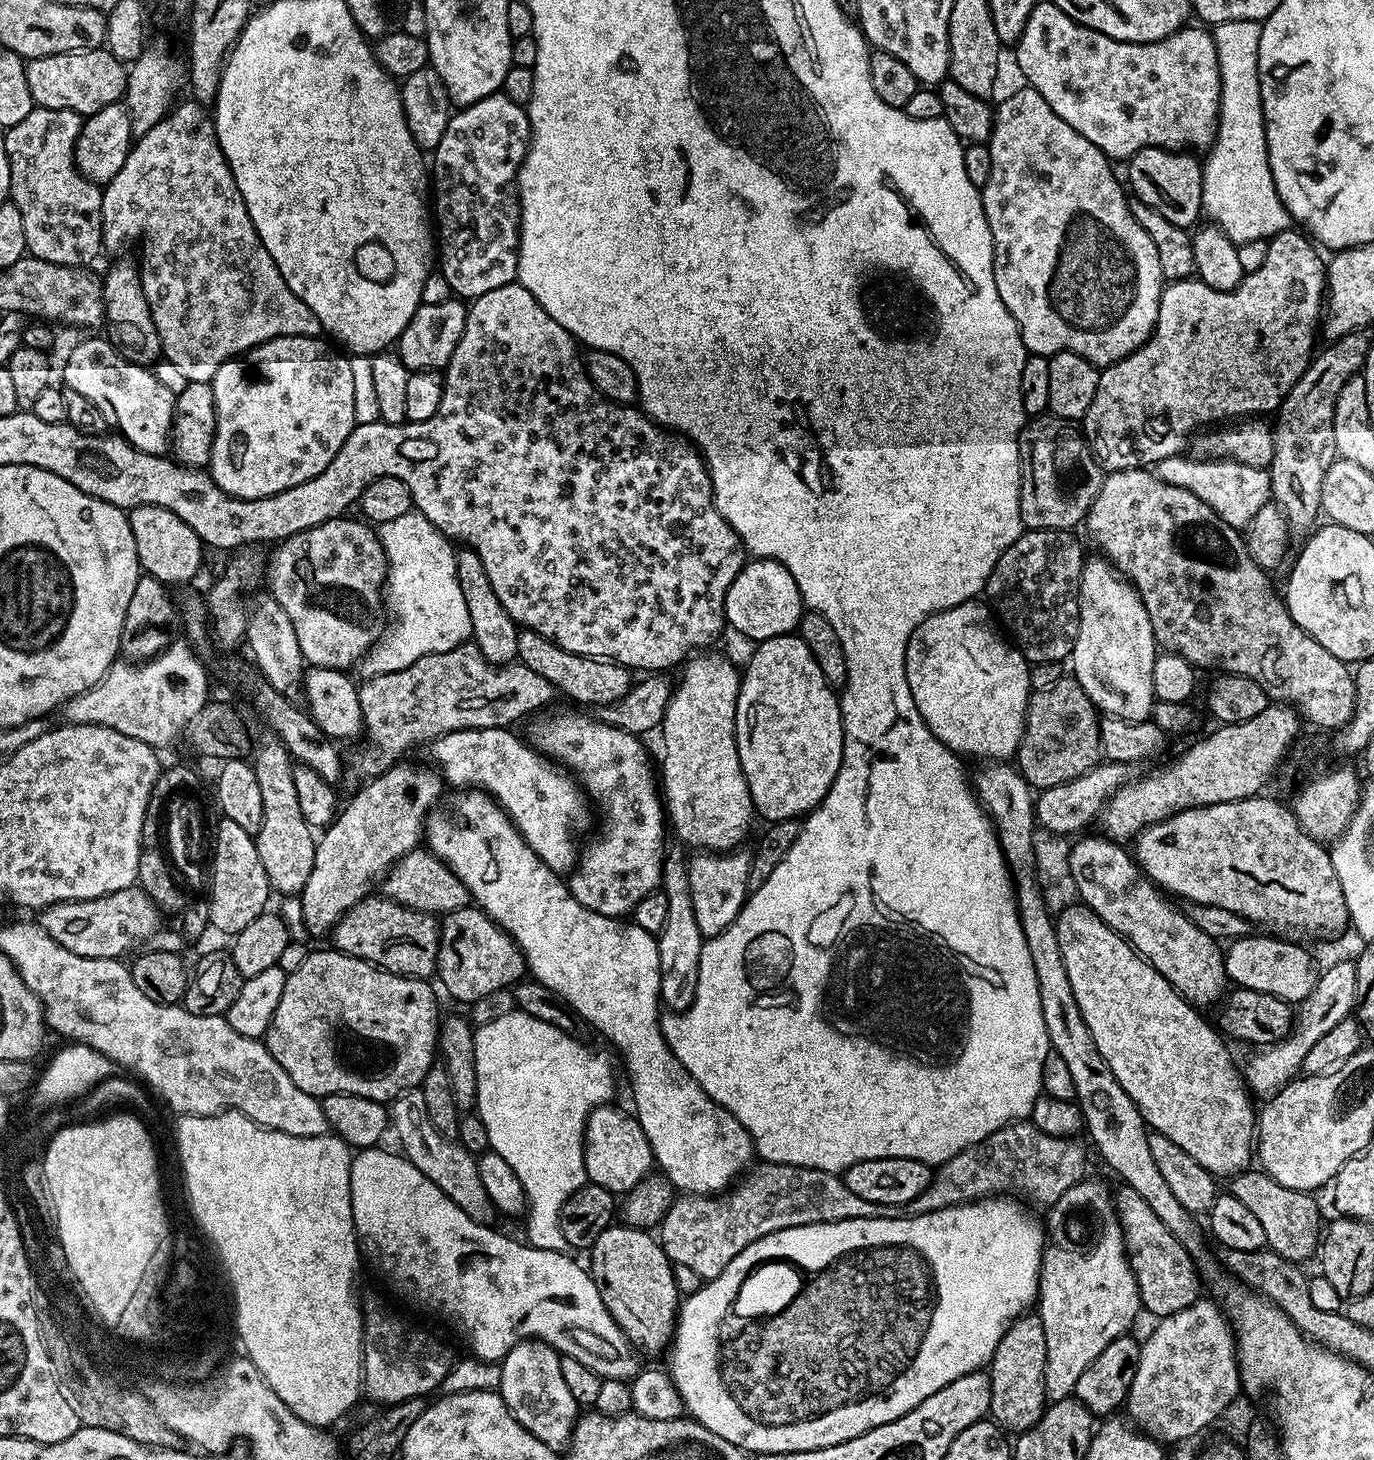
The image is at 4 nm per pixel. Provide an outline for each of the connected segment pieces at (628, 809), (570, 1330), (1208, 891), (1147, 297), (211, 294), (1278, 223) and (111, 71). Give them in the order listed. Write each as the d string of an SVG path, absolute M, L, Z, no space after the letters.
M575 707L572 708L556 708L551 710L541 711L539 714L533 715L527 721L528 736L526 735L527 743L530 744L541 756L557 763L561 768L567 770L578 781L581 788L584 789L589 801L593 805L600 807L600 812L604 815L604 821L600 824L600 833L589 842L588 845L583 845L582 851L579 853L576 866L572 869L570 875L567 877L566 883L568 889L571 890L572 896L578 902L582 902L582 906L586 906L590 910L594 910L603 916L611 916L613 918L624 918L632 911L632 907L638 902L642 902L642 898L646 898L646 894L657 891L661 887L660 879L662 878L662 870L664 869L664 857L666 849L664 849L664 824L666 828L666 805L662 799L661 789L658 787L658 776L652 773L652 764L648 761L648 754L640 745L641 737L639 735L627 732L621 728L615 728L609 724L604 724L599 718L592 720L588 716L583 716Z
M377 1146L375 1148L361 1148L353 1155L350 1166L350 1202L352 1203L358 1243L367 1263L369 1260L390 1283L396 1284L397 1290L410 1303L417 1304L420 1308L429 1308L432 1312L441 1312L442 1315L449 1316L458 1327L464 1328L469 1342L472 1343L471 1355L477 1360L500 1362L515 1344L535 1338L550 1345L560 1356L578 1358L578 1362L582 1362L582 1366L590 1366L590 1370L594 1370L594 1374L598 1374L605 1380L628 1382L641 1371L642 1364L636 1361L638 1359L637 1353L624 1336L624 1331L614 1322L614 1318L610 1318L610 1314L598 1294L598 1286L592 1280L589 1269L585 1265L583 1268L578 1261L571 1260L571 1255L568 1252L533 1248L527 1242L519 1244L518 1241L511 1240L510 1237L503 1236L502 1233L488 1228L492 1226L487 1223L472 1220L470 1214L466 1214L466 1210L462 1210L462 1206L458 1206L440 1187L434 1182L430 1182L430 1178L426 1178L426 1174L422 1174L422 1170L418 1170L418 1166L411 1164L399 1151L387 1152L384 1146Z
M1268 794L1251 796L1245 800L1235 800L1234 802L1222 802L1221 804L1207 804L1201 808L1187 808L1181 812L1176 812L1170 818L1159 820L1157 824L1152 824L1145 828L1139 836L1135 837L1136 852L1134 848L1134 859L1140 865L1140 871L1156 885L1157 888L1173 897L1181 896L1188 900L1189 905L1205 904L1206 906L1222 906L1222 910L1230 910L1239 916L1245 916L1252 921L1253 925L1269 924L1269 929L1289 928L1292 932L1309 932L1312 936L1332 936L1335 932L1340 932L1344 927L1349 927L1350 913L1346 906L1346 898L1342 894L1342 882L1338 882L1336 867L1332 861L1331 851L1321 841L1312 839L1302 830L1298 818L1292 813L1291 807L1287 803L1279 804L1276 800L1271 800Z
M1030 86L1023 87L1010 93L1000 105L995 105L992 137L987 142L990 150L990 178L980 193L986 222L992 235L992 265L998 294L1006 310L1010 310L1029 353L1050 358L1055 352L1073 352L1097 366L1117 364L1122 358L1141 348L1152 337L1156 328L1160 293L1163 292L1166 283L1158 266L1158 250L1154 250L1150 234L1146 234L1146 230L1138 226L1128 205L1129 197L1126 195L1125 185L1122 180L1120 185L1119 178L1112 173L1113 161L1109 160L1102 150L1098 150L1098 146L1090 142L1090 138L1082 138L1082 134L1078 134L1078 130L1074 130L1070 122L1062 122L1062 118L1058 118L1058 114L1050 110L1050 102L1046 102L1046 98L1038 94L1038 90Z
M188 98L185 104L177 103L164 120L158 122L158 126L154 126L154 130L150 130L133 143L122 170L114 174L109 184L103 185L102 191L104 193L102 198L103 247L107 251L109 248L112 252L120 252L127 244L132 244L135 240L141 240L144 243L144 257L138 260L140 281L142 290L146 294L146 302L150 306L150 314L154 318L154 326L158 330L160 351L163 359L174 362L174 366L178 366L178 371L186 374L188 381L211 382L218 366L222 366L222 362L242 356L251 348L266 343L267 340L273 340L279 336L321 335L322 329L314 310L310 310L310 306L306 306L306 302L302 302L302 298L298 298L298 294L294 294L294 290L286 286L274 258L270 258L270 250L262 246L262 238L258 238L258 230L254 230L254 222L250 222L246 202L242 202L242 194L234 182L234 174L224 157L224 152L220 149L215 123L210 119L209 109L205 105L192 98Z
M1235 20L1222 22L1211 29L1216 43L1216 53L1220 63L1220 129L1216 140L1207 153L1208 161L1202 167L1202 212L1211 223L1232 239L1237 246L1255 240L1268 240L1280 232L1287 232L1294 221L1278 190L1274 186L1274 174L1270 170L1266 126L1262 110L1262 90L1258 74L1258 42L1262 42L1262 24L1259 20Z
M107 47L95 48L94 50L86 50L85 52L67 52L66 54L50 54L43 56L37 60L27 61L26 64L26 80L30 86L30 94L32 95L33 105L41 108L57 108L58 110L74 110L79 112L81 117L87 118L93 116L98 110L102 110L106 106L117 103L123 97L125 88L128 87L128 68L126 64L118 58L114 58L114 54L108 52Z

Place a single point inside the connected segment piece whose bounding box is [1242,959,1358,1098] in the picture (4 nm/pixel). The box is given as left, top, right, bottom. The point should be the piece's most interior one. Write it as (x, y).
(1333, 999)

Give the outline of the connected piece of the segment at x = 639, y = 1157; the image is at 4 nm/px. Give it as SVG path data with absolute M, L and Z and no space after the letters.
M611 1103L596 1108L588 1115L588 1123L584 1125L584 1161L589 1181L613 1194L626 1194L638 1182L642 1182L653 1171L654 1161L650 1142L646 1134L642 1134L642 1126L635 1115L623 1112L620 1108L612 1108Z

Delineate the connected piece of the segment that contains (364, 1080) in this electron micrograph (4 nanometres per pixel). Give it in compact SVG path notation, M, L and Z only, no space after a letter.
M309 951L302 966L298 966L298 970L288 973L286 986L282 990L282 998L278 1001L278 1010L274 1010L274 1018L270 1022L266 1037L266 1043L274 1062L278 1062L278 1066L282 1066L282 1070L286 1070L286 1074L290 1074L290 1082L294 1082L294 1086L298 1086L298 1090L317 1098L323 1098L330 1094L354 1094L371 1100L391 1102L404 1092L419 1089L438 1056L442 1012L436 1009L436 996L432 993L431 983L428 980L415 980L409 976L390 974L385 968L377 968L369 960L354 958L345 952L327 951Z

